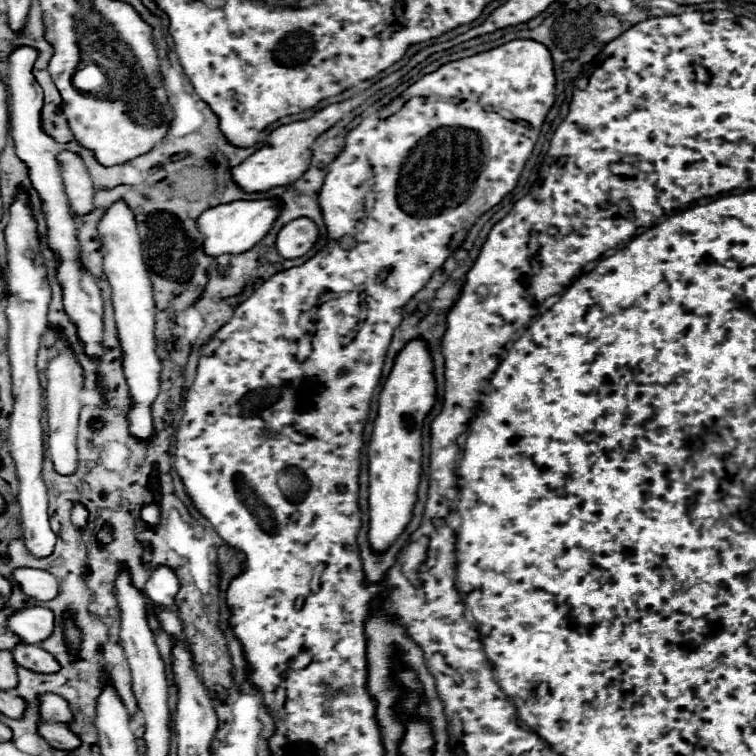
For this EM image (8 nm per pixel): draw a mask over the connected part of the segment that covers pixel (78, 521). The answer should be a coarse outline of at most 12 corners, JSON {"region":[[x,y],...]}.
{"region":[[75,504],[71,520],[77,528],[87,524],[87,510]]}

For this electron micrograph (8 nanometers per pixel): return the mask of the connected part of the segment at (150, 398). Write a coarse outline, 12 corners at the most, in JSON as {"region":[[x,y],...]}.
{"region":[[125,202],[99,222],[129,386],[129,434],[153,440],[155,302]]}

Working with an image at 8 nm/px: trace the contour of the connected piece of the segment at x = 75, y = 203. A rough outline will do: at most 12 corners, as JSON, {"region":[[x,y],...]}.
{"region":[[59,152],[71,210],[93,212],[95,188],[77,154]]}

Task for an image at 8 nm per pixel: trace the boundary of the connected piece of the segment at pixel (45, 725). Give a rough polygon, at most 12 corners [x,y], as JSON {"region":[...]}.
{"region":[[41,722],[39,732],[53,748],[73,750],[77,738],[67,726]]}

